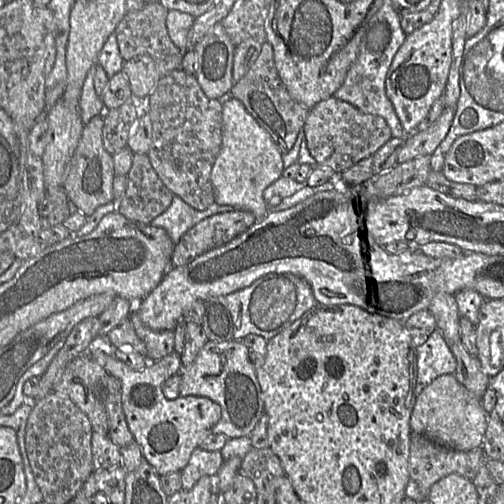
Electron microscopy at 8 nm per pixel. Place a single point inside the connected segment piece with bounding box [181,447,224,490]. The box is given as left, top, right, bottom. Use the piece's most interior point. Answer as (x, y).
(201, 463)

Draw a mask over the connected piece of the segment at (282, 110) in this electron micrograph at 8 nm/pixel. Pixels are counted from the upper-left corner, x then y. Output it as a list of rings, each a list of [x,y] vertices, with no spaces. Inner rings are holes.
[[[268,42],[263,43],[261,53],[247,74],[234,83],[230,90],[233,98],[240,100],[258,124],[265,129],[285,155],[294,146],[299,132],[305,125],[310,109],[295,101],[282,82],[275,66],[274,51]]]

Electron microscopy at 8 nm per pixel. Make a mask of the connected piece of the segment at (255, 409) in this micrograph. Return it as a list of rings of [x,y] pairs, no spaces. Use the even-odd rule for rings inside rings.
[[[208,340],[194,361],[189,366],[182,367],[178,374],[181,376],[180,396],[207,397],[220,405],[221,418],[212,428],[212,433],[224,434],[227,438],[250,437],[264,413],[264,403],[256,368],[241,341]]]

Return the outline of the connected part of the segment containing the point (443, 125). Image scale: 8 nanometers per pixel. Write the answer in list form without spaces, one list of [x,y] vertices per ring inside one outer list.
[[[446,107],[440,118],[431,127],[409,134],[406,144],[398,155],[398,164],[416,157],[432,155],[448,134],[456,113],[456,107]]]

